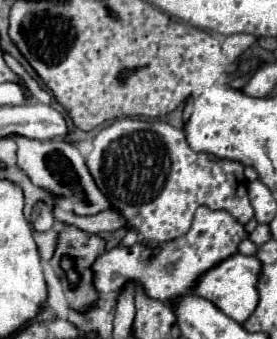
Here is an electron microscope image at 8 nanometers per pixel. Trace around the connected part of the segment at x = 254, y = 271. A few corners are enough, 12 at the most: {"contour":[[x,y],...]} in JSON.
{"contour":[[235,253],[193,293],[243,323],[257,307],[257,257]]}

